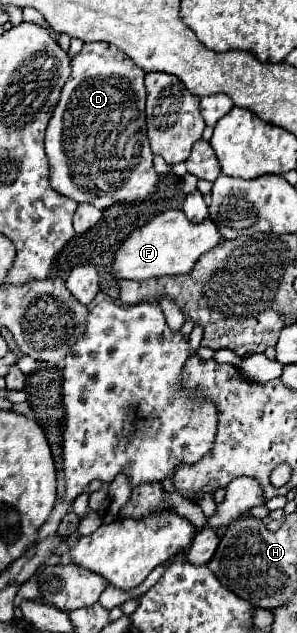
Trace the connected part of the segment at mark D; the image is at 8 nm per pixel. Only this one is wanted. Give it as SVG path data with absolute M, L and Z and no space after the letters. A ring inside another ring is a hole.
M104 41L84 43L82 51L72 59L72 73L46 129L52 187L78 203L92 203L98 209L118 201L144 201L158 181L146 137L144 105L144 71L116 45ZM88 163L96 163L98 169L88 169Z

